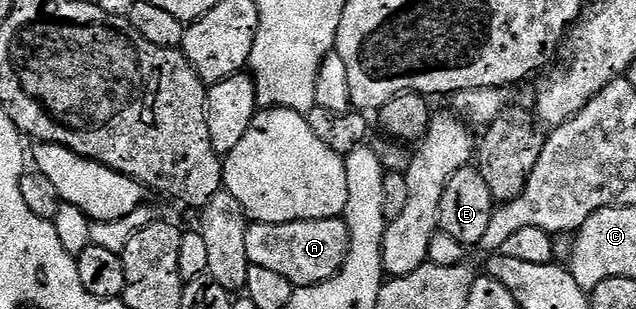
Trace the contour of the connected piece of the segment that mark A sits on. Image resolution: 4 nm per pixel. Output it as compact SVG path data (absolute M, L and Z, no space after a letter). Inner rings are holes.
M343 219L295 220L281 224L249 223L246 258L249 264L282 274L296 288L321 284L340 272L348 257L348 226Z

